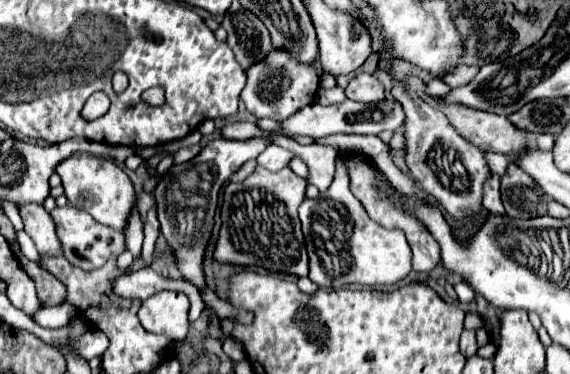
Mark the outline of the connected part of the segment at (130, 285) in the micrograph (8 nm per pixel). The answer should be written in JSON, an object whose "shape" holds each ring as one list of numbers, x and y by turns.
{"shape":[[141,269,135,271,131,275,121,275,117,279,113,279,111,283,113,293,125,299,139,299,145,301,149,299,153,293,163,291,163,289,173,289,173,291,185,291,189,295,191,303,189,310,189,321,199,318,203,311,203,301,199,297,199,291,195,289,195,285,191,283,183,283,183,281,173,281,173,279,165,279,159,277,153,269]]}

